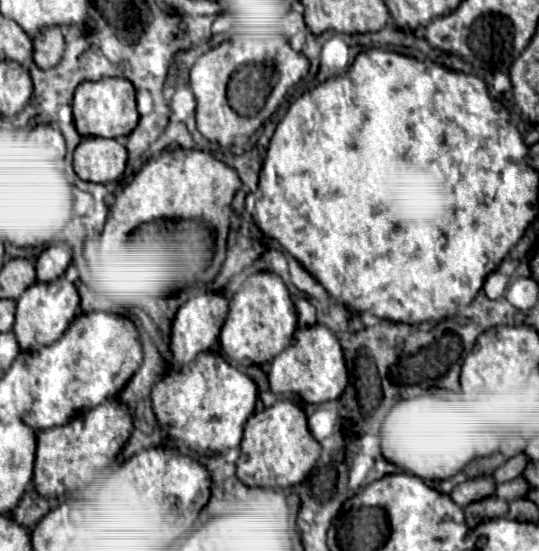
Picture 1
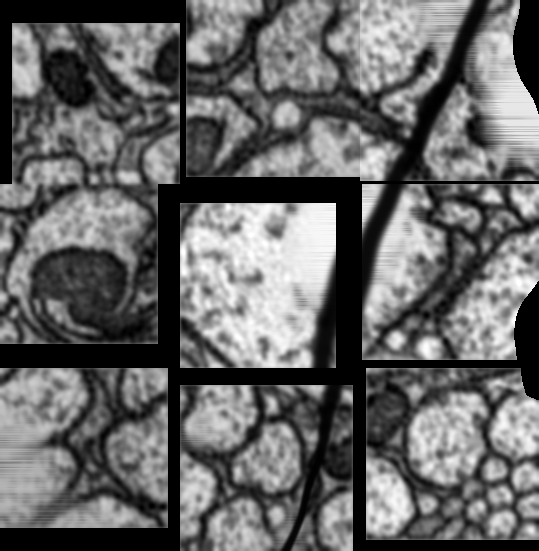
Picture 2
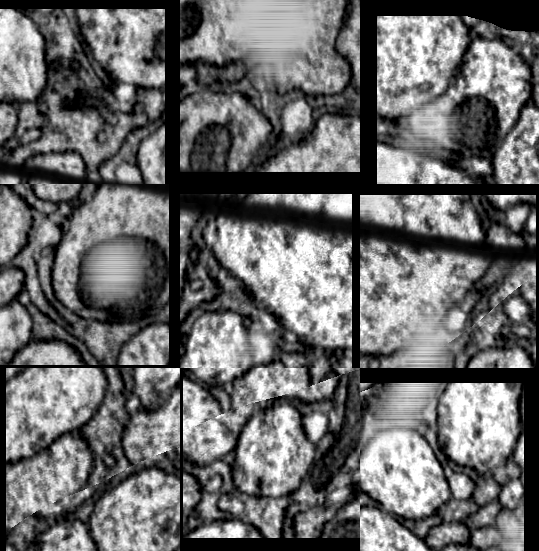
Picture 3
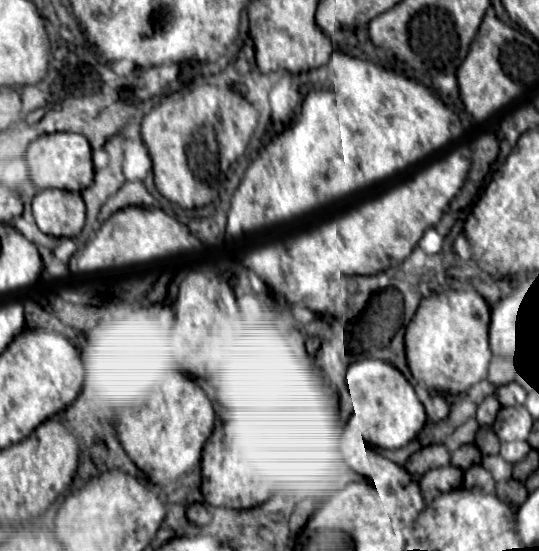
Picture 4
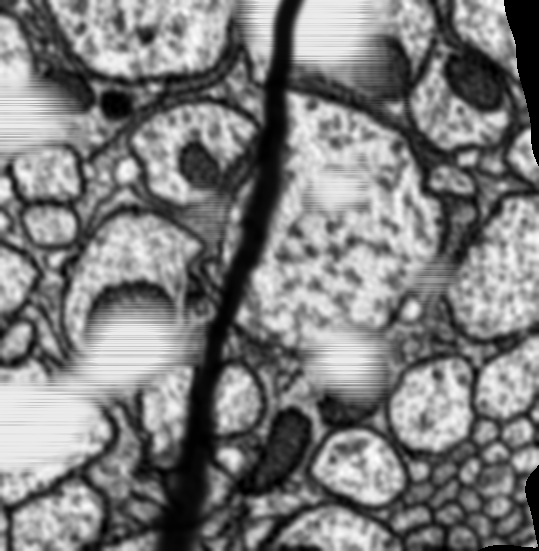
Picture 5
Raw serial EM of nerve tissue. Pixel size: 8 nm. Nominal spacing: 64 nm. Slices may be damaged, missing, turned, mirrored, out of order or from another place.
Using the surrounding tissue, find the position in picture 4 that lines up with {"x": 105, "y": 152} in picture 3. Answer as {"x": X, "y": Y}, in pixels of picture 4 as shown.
{"x": 109, "y": 128}

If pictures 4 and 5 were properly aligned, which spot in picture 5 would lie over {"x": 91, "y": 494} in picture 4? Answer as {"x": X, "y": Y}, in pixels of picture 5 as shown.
{"x": 130, "y": 543}

